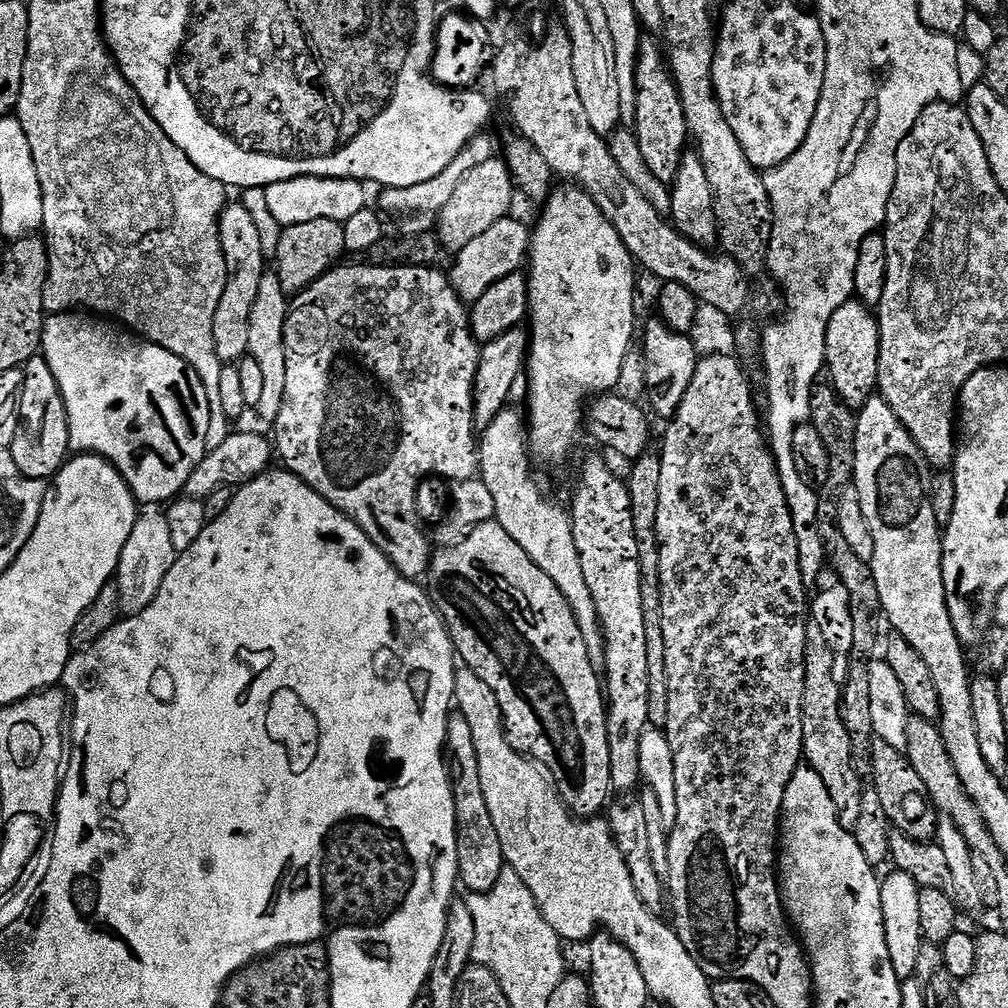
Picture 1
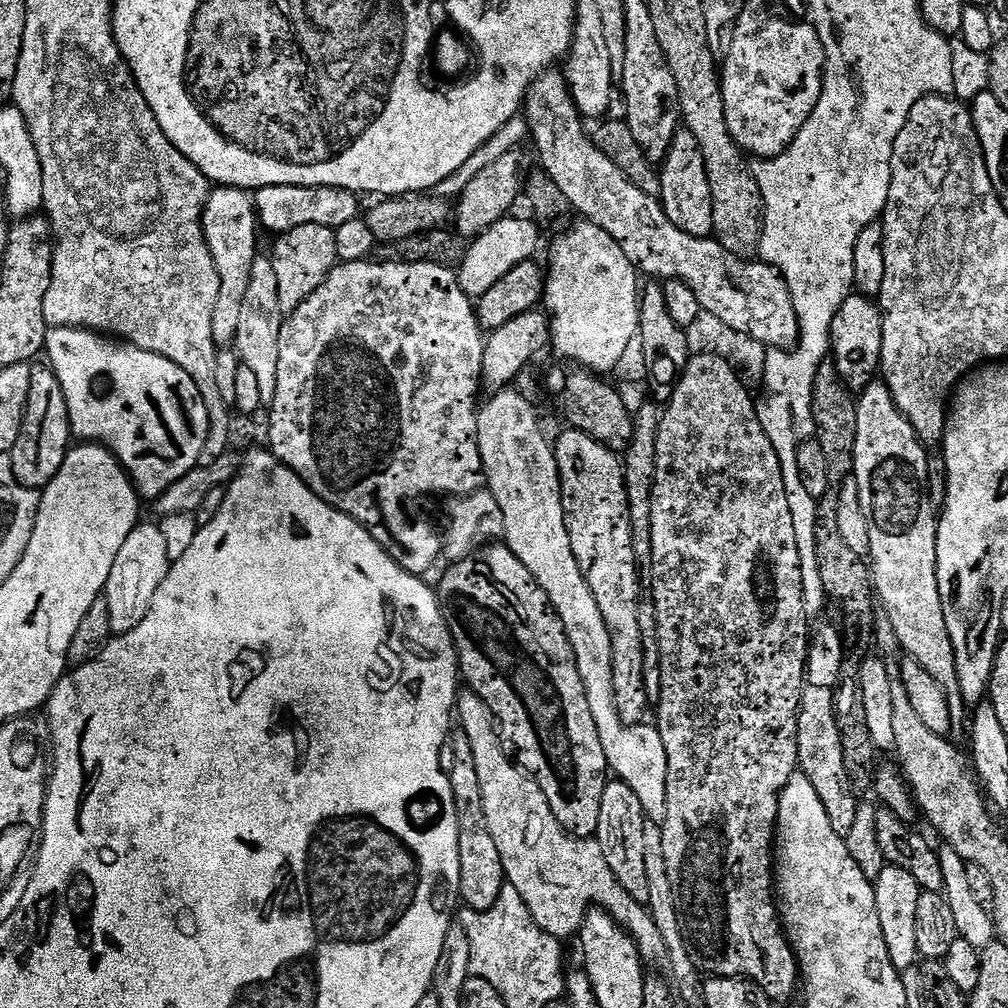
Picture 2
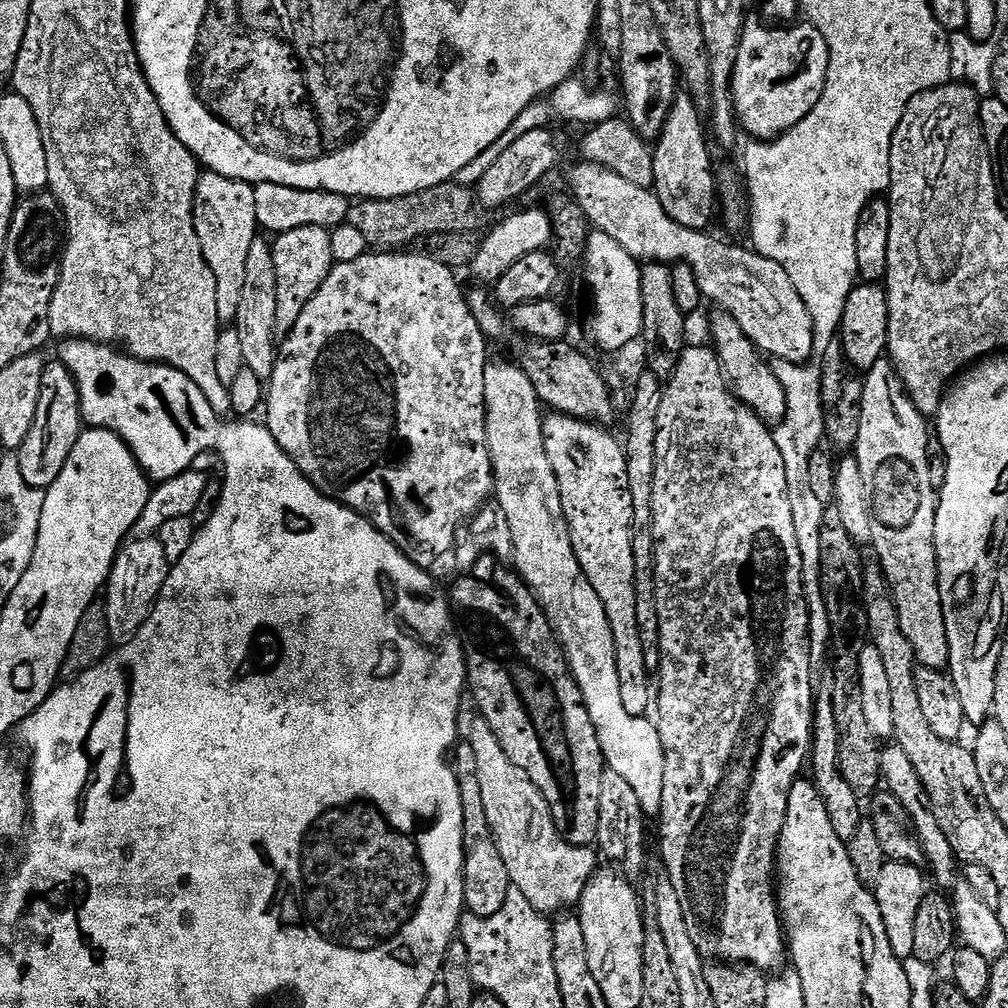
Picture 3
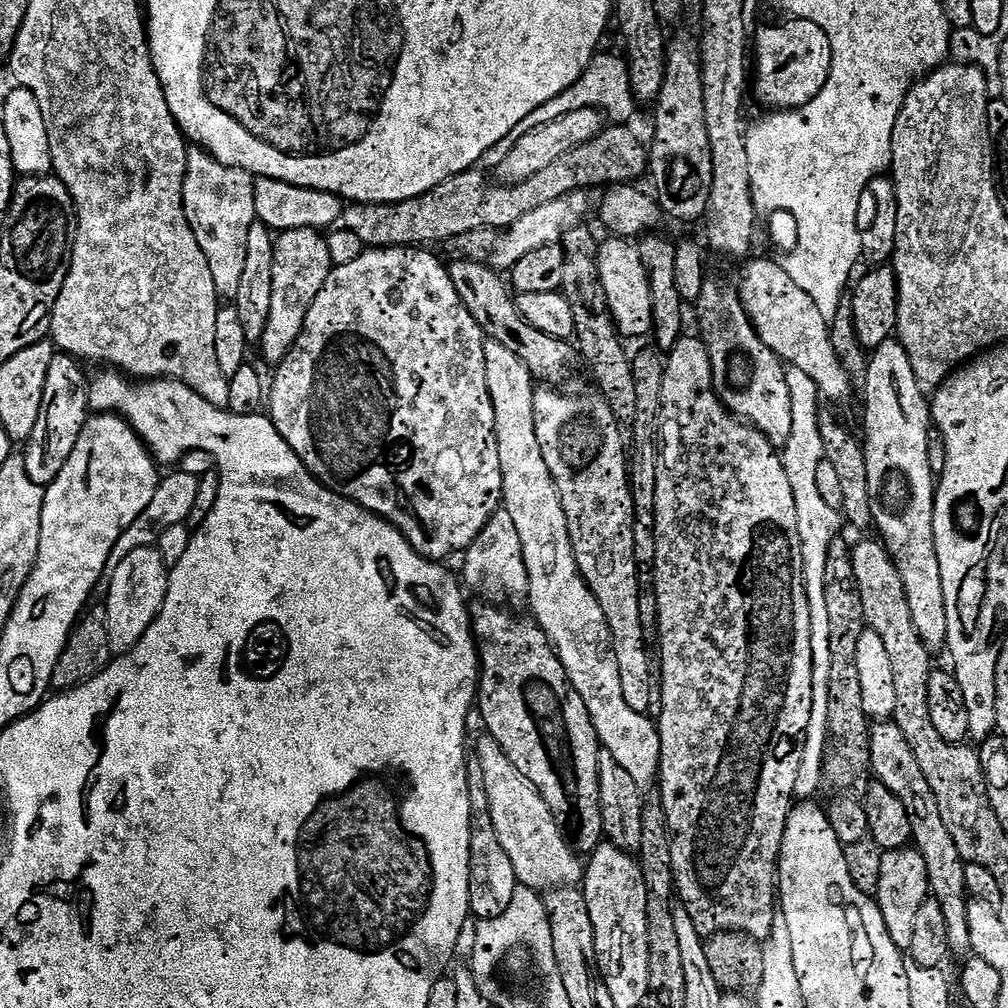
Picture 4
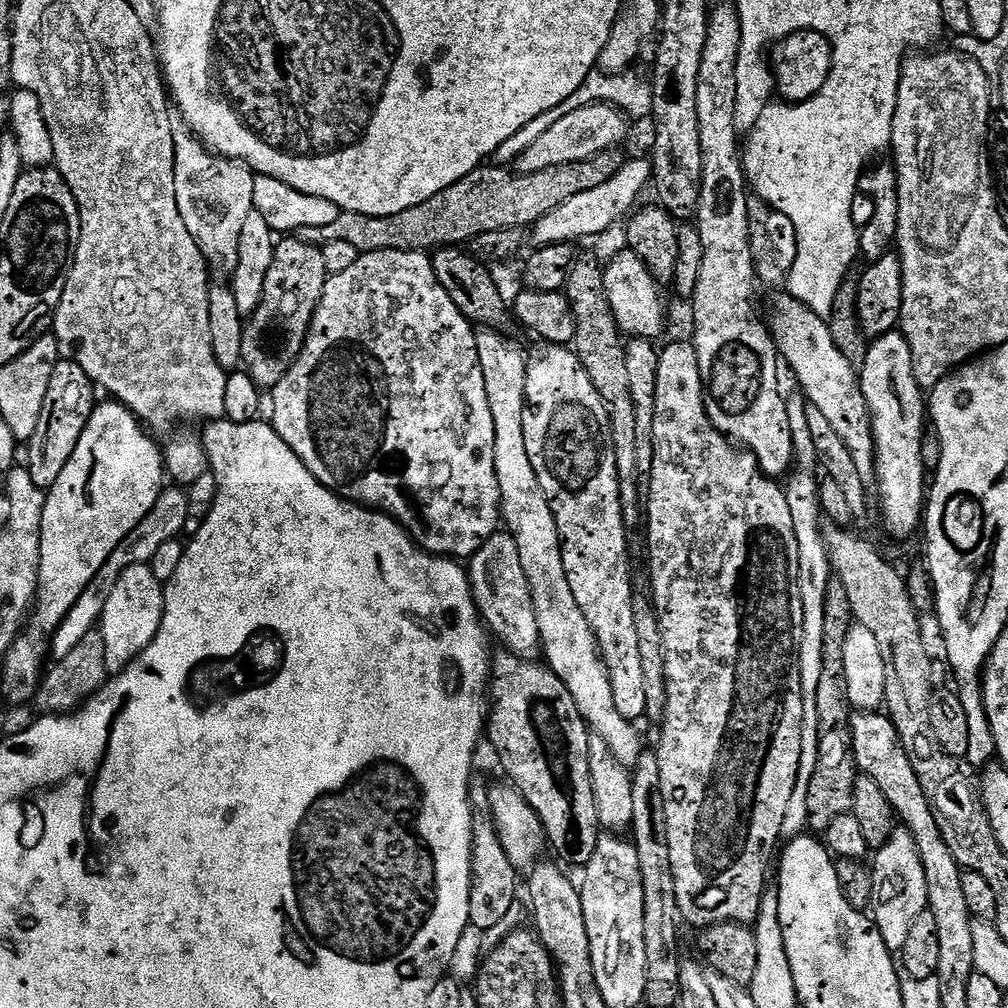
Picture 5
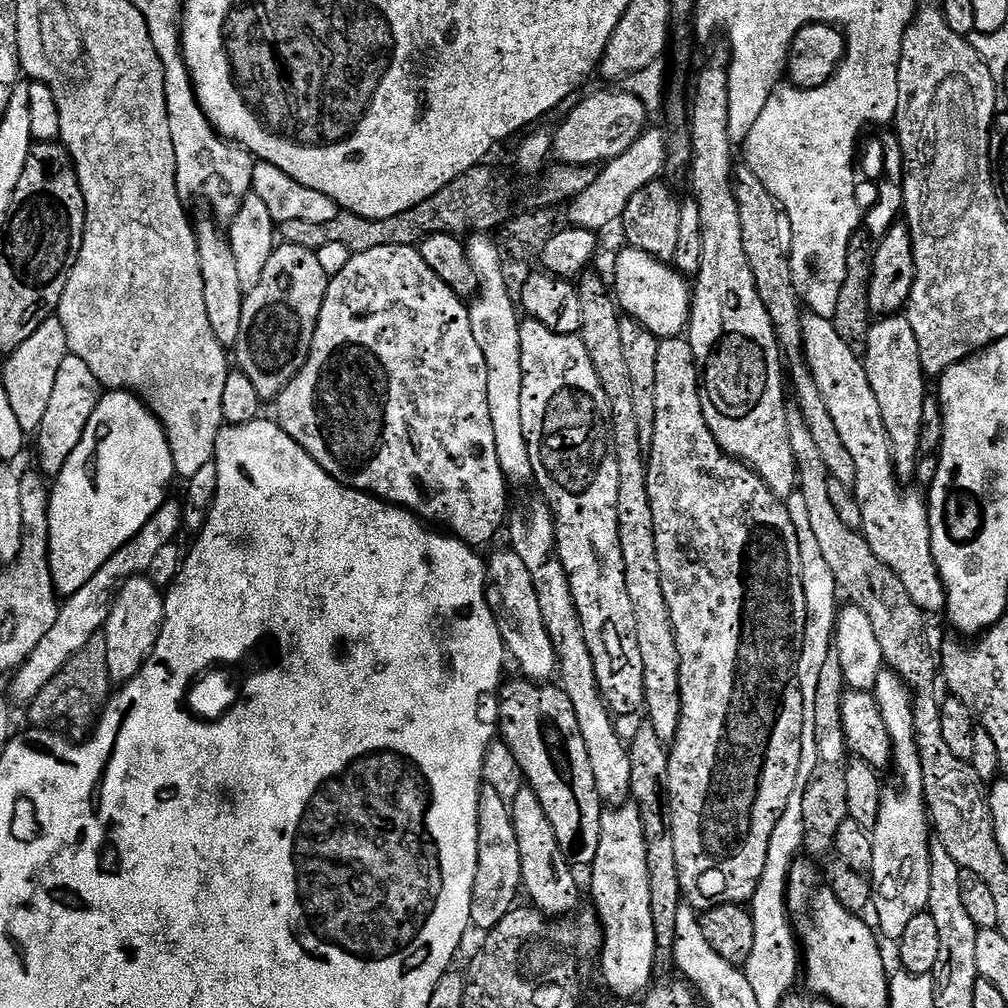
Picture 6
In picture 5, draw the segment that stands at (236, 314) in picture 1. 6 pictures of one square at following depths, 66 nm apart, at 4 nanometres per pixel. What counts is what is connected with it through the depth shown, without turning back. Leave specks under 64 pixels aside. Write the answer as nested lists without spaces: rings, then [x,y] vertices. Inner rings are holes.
[[[184,122],[173,123],[174,134],[174,194],[178,198],[178,212],[182,214],[182,222],[186,222],[186,230],[198,242],[209,269],[216,268],[224,274],[230,274],[238,266],[238,242],[242,238],[242,226],[246,218],[254,211],[254,182],[257,173],[242,160],[229,160],[227,156],[217,154],[209,145]]]

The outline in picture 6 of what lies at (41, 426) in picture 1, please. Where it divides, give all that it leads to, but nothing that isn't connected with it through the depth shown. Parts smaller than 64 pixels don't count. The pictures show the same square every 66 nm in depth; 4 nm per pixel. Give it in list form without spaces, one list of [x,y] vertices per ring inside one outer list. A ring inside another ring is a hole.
[[[70,354],[62,362],[62,366],[58,366],[58,378],[50,394],[50,403],[46,415],[42,417],[40,431],[35,437],[36,456],[40,459],[38,468],[45,477],[55,478],[62,466],[66,466],[66,458],[70,458],[70,454],[74,454],[74,446],[82,442],[82,430],[86,430],[86,422],[90,422],[90,414],[94,414],[101,395],[100,380],[94,378],[90,366],[86,366],[82,358]]]

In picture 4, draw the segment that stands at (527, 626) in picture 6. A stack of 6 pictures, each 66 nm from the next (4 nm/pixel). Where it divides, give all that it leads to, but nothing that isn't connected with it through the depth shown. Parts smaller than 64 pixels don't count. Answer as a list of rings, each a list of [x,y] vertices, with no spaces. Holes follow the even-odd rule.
[[[498,511],[486,522],[482,534],[474,538],[474,542],[463,553],[464,576],[462,580],[477,592],[477,597],[488,602],[504,602],[524,604],[528,599],[528,575],[526,564],[522,558],[522,544],[518,532],[514,530],[514,522],[506,511]]]

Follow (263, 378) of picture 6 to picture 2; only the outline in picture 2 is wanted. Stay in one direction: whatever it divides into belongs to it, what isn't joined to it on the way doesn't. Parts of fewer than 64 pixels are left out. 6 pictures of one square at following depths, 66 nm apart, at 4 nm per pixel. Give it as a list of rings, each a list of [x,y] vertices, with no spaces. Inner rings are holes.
[[[311,224],[298,226],[289,232],[281,232],[275,237],[276,245],[270,249],[274,271],[278,278],[278,306],[280,311],[290,314],[326,282],[326,278],[336,267],[336,229]]]

